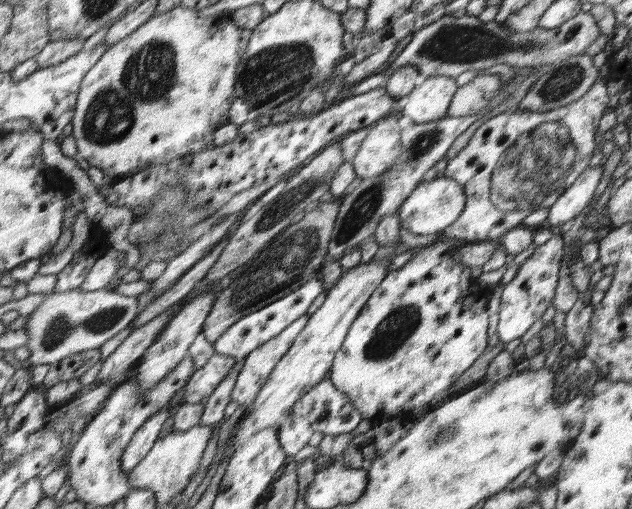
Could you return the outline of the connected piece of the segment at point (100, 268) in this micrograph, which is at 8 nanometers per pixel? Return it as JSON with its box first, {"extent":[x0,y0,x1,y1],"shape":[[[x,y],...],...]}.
{"extent":[80,247,127,292],"shape":[[[113,247],[108,248],[106,255],[102,259],[98,259],[98,263],[92,267],[92,271],[88,273],[88,277],[80,289],[94,292],[108,287],[116,276],[117,267],[122,266],[127,260],[126,252],[118,251]]]}

